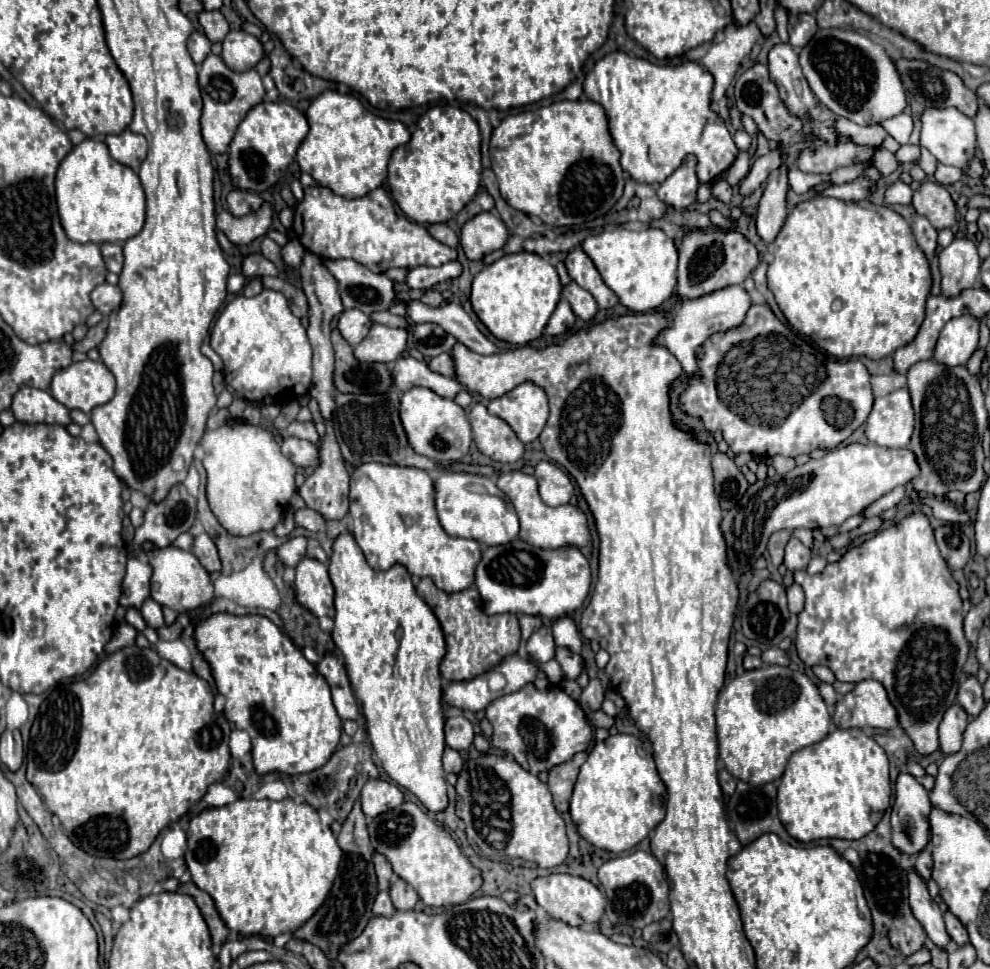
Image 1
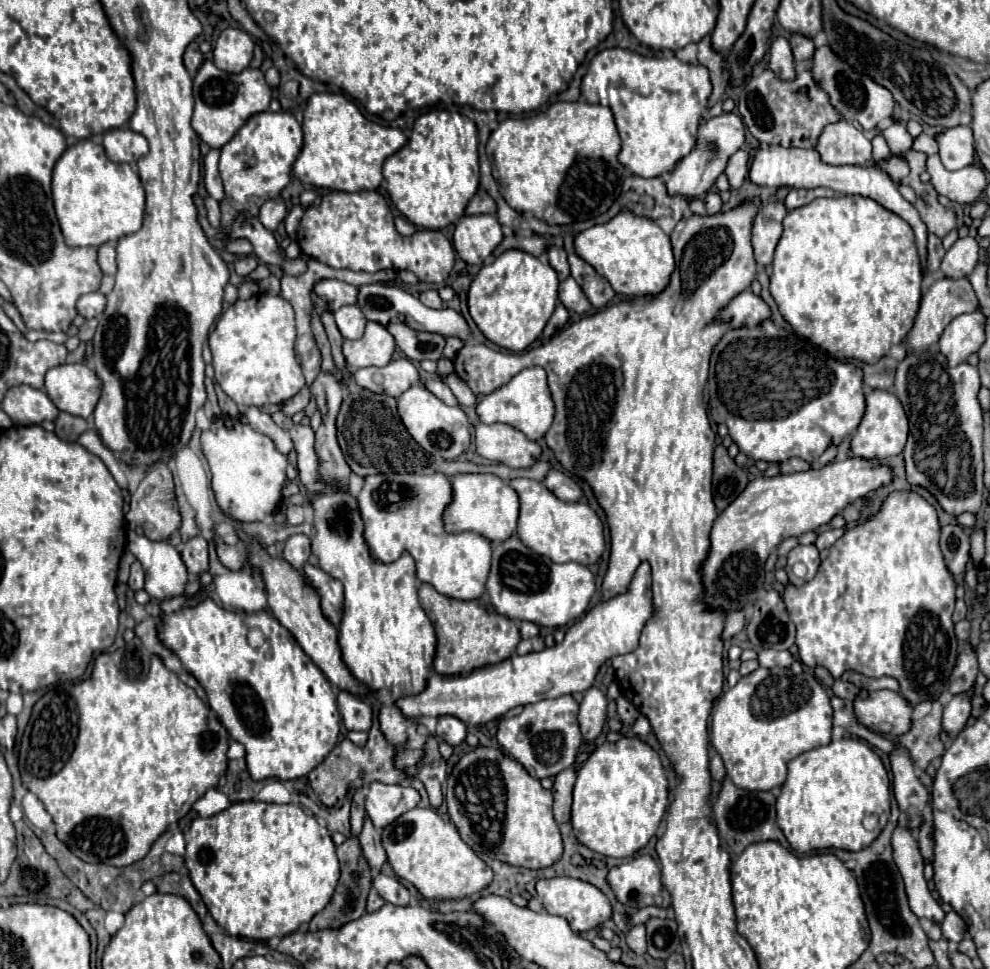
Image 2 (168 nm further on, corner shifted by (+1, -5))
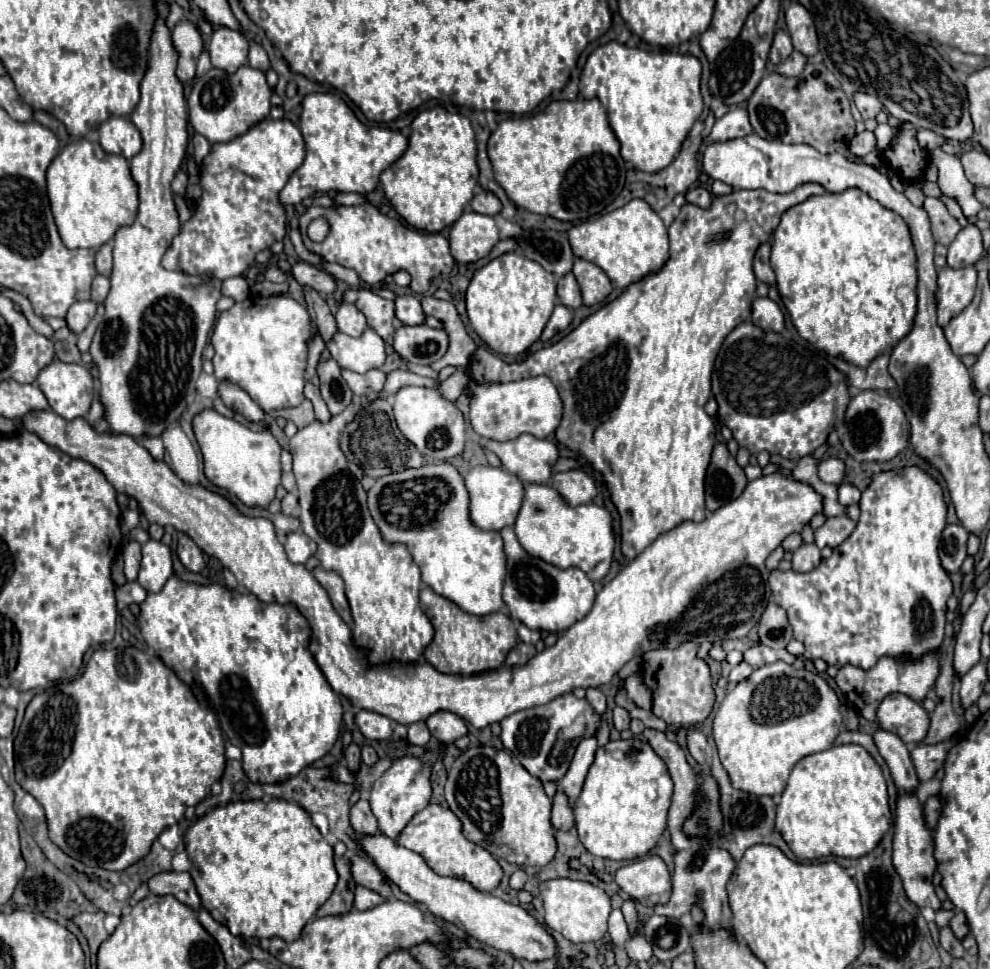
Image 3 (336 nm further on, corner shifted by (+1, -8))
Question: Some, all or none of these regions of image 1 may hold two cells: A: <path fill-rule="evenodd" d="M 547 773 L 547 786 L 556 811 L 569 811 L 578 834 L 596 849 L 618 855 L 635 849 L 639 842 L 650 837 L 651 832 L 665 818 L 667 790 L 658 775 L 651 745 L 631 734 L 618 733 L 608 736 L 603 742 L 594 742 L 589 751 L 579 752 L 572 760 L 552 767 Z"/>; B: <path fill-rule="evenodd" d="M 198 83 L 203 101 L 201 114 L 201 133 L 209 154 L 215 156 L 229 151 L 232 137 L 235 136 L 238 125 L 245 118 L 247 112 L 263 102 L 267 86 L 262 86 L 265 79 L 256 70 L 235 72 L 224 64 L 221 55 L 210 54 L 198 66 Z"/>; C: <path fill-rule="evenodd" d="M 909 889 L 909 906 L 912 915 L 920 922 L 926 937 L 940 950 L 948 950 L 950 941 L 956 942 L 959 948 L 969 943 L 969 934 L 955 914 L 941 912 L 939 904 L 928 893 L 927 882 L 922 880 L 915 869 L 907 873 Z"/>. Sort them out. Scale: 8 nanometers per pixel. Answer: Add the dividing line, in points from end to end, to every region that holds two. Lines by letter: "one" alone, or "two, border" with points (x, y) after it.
A: two, border (587, 752), (573, 784), (568, 804), (569, 810)
B: one
C: two, border (943, 913), (944, 927), (951, 939)

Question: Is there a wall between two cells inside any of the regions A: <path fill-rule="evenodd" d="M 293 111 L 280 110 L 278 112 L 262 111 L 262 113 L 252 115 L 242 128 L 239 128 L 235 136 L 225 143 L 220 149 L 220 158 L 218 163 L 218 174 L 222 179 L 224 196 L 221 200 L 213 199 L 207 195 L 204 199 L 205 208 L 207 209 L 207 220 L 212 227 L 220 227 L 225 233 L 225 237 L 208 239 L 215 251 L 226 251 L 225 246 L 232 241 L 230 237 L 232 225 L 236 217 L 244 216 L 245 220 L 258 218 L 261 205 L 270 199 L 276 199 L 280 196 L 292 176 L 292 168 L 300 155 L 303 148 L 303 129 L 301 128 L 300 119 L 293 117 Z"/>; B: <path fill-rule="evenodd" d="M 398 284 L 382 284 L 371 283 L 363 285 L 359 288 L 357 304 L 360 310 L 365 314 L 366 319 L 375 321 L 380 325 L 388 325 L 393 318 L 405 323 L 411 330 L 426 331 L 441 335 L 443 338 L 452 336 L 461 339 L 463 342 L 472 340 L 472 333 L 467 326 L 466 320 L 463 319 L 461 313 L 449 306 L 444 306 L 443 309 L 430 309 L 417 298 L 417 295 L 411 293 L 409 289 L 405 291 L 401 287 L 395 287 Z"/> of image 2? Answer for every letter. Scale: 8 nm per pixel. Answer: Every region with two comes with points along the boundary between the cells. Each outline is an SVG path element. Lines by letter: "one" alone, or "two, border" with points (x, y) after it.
A: two, border (218, 200), (220, 213), (221, 225)
B: one

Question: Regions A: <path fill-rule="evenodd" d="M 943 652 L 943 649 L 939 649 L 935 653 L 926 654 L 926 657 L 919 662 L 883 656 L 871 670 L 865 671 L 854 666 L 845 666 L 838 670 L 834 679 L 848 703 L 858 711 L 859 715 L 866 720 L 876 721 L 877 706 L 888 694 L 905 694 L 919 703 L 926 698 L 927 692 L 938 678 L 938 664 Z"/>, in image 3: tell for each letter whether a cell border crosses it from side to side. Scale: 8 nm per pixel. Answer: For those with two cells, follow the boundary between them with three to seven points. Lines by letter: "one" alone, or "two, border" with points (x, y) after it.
A: one

